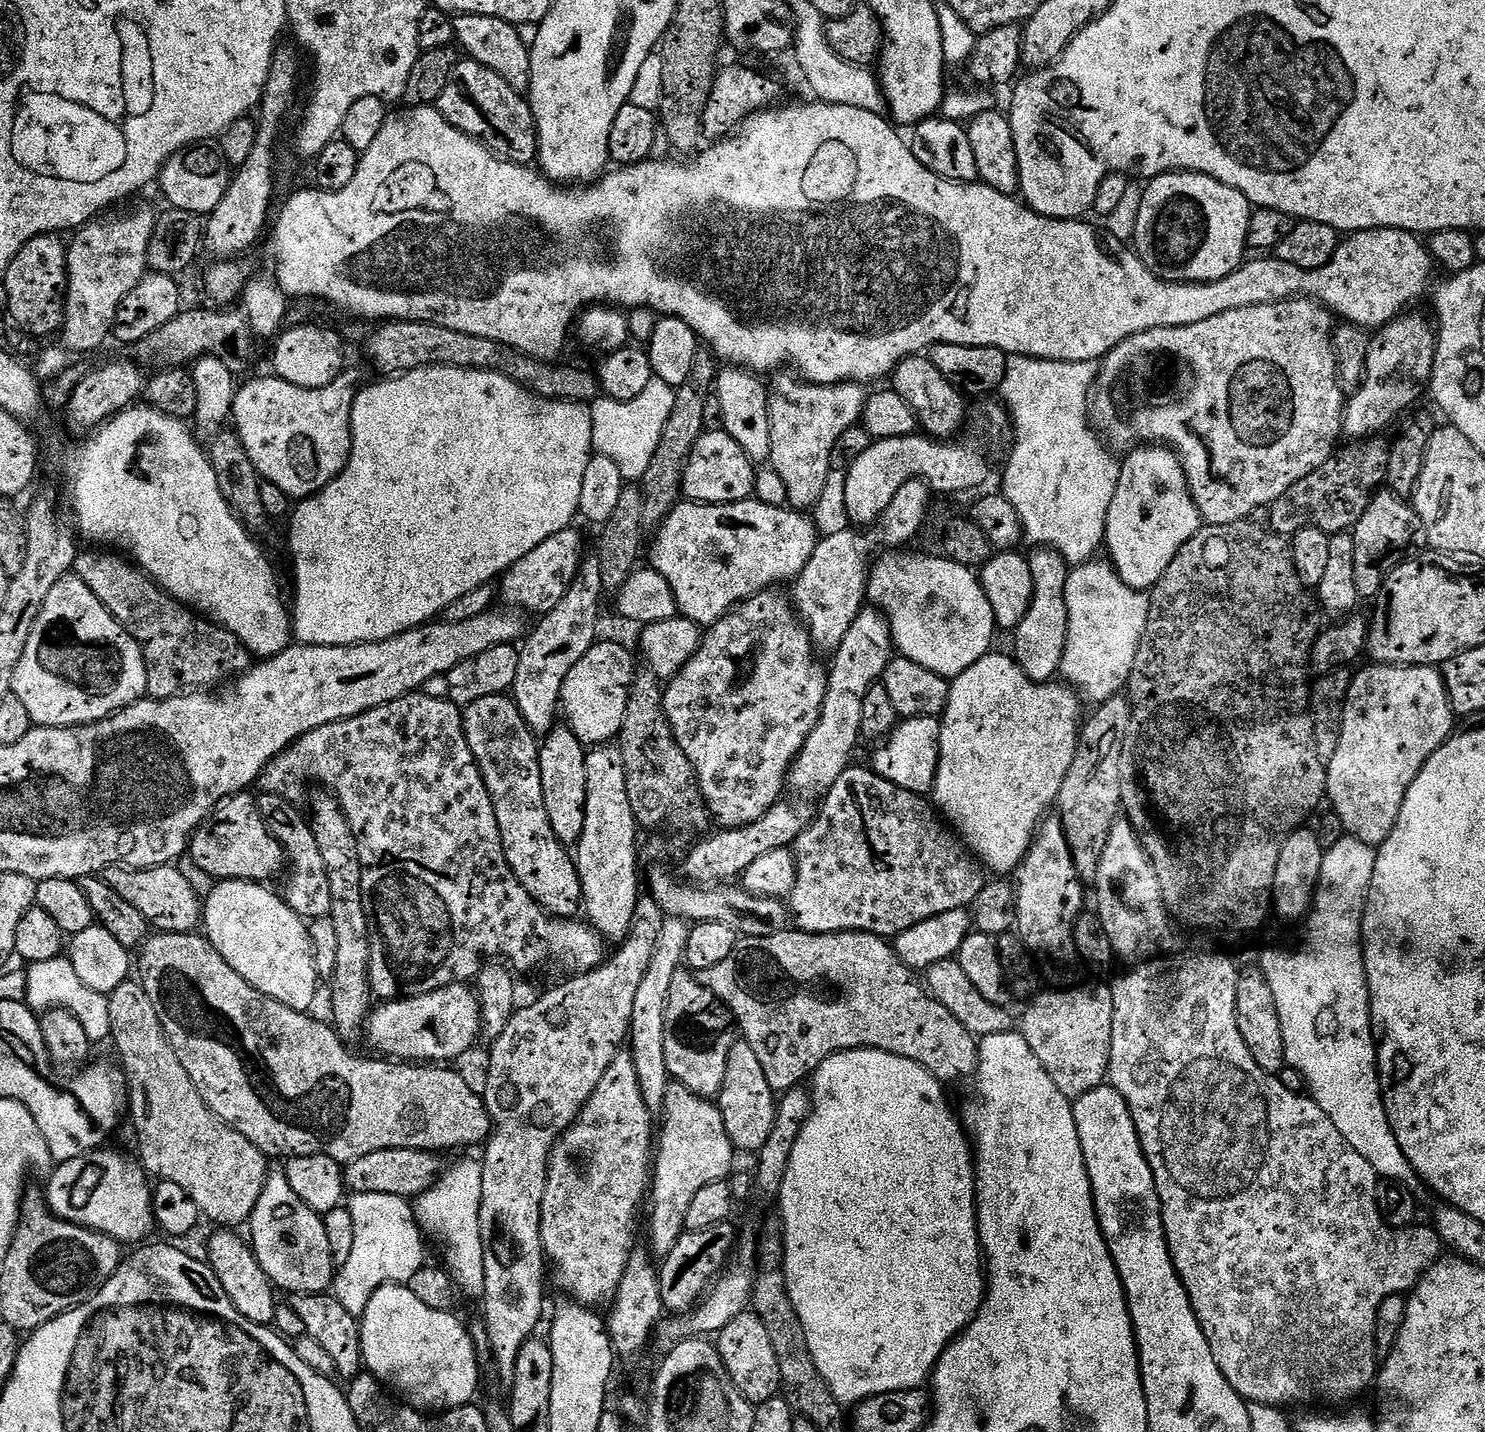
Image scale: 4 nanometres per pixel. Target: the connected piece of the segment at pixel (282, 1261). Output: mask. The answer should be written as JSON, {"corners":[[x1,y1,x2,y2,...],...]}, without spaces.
{"corners":[[269,1171,264,1182,264,1189,252,1210,250,1227,252,1227,251,1251,255,1253,261,1270,277,1289,285,1288,288,1294,297,1292,327,1293,334,1284,334,1264,332,1268,332,1240,328,1237,328,1228,324,1225,325,1217,315,1212,294,1190,290,1190,290,1182,285,1178,283,1171]]}

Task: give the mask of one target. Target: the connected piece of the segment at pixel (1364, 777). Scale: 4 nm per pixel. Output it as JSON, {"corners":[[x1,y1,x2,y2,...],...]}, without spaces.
{"corners":[[1369,663,1369,668,1364,668,1359,673,1353,675,1352,685,1348,691,1348,697,1344,703,1344,717,1342,718,1342,736,1338,738,1338,750,1334,750,1334,754,1327,757,1326,767,1328,770,1328,790,1326,800,1331,811,1338,814,1338,818,1342,818,1342,826,1345,833,1354,838,1358,838,1358,842,1366,842,1367,844,1378,846,1382,842,1386,842,1386,838,1390,838,1390,830,1394,830,1394,826,1398,822,1398,814,1402,810,1402,802,1406,798,1406,794,1410,790,1410,786,1414,782,1414,778,1418,778,1418,774,1422,770,1422,766,1426,766,1426,762,1430,758,1430,754,1434,754,1434,750,1438,750,1438,746,1442,746,1447,742,1449,736,1454,731,1454,713,1452,704,1448,701,1448,687,1444,685,1444,674,1439,667,1431,664,1377,664]]}

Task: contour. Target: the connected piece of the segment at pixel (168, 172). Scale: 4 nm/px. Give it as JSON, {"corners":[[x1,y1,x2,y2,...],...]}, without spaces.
{"corners":[[208,142,187,144,173,153,164,161,158,173,158,185,164,191,164,196,169,200,171,207,177,212,193,212,200,217,207,217,222,202,234,172,228,159,224,157,219,147]]}

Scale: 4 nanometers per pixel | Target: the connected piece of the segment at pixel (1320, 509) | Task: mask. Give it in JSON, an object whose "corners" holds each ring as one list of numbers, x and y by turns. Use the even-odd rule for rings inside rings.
{"corners":[[1387,439,1356,440,1343,448,1344,445,1333,452,1326,463,1306,474,1302,482,1290,486,1290,490,1286,490,1286,494,1271,505,1270,527,1273,532,1291,538,1303,528,1317,528,1329,534,1355,529,1366,506,1370,506,1372,497,1385,483,1390,444]]}

